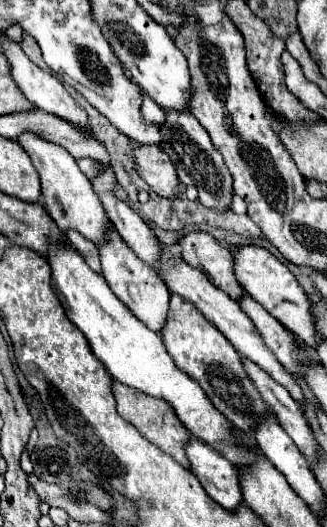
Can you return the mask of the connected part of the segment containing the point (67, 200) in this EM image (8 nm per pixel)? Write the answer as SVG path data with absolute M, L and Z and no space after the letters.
M31 130L19 134L17 142L23 146L23 150L33 160L37 172L41 174L43 204L47 208L47 214L53 218L53 222L63 232L67 232L69 228L75 228L85 238L99 244L99 240L105 238L105 228L111 226L111 220L107 218L107 212L105 212L103 204L99 202L97 194L93 192L89 178L75 164L75 158L71 158L71 154L67 154L67 150L63 150L61 146L55 146L53 142L47 142L45 138L39 138Z

